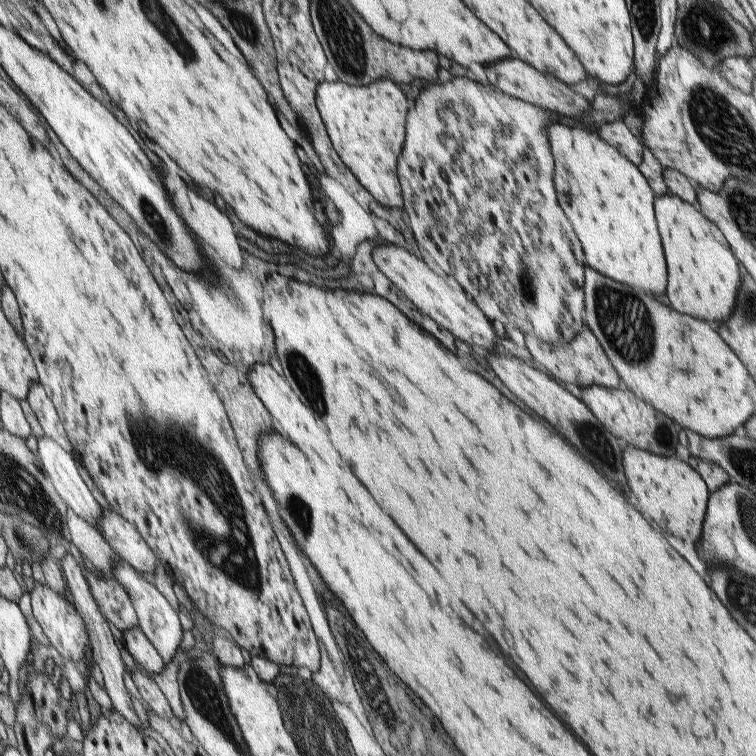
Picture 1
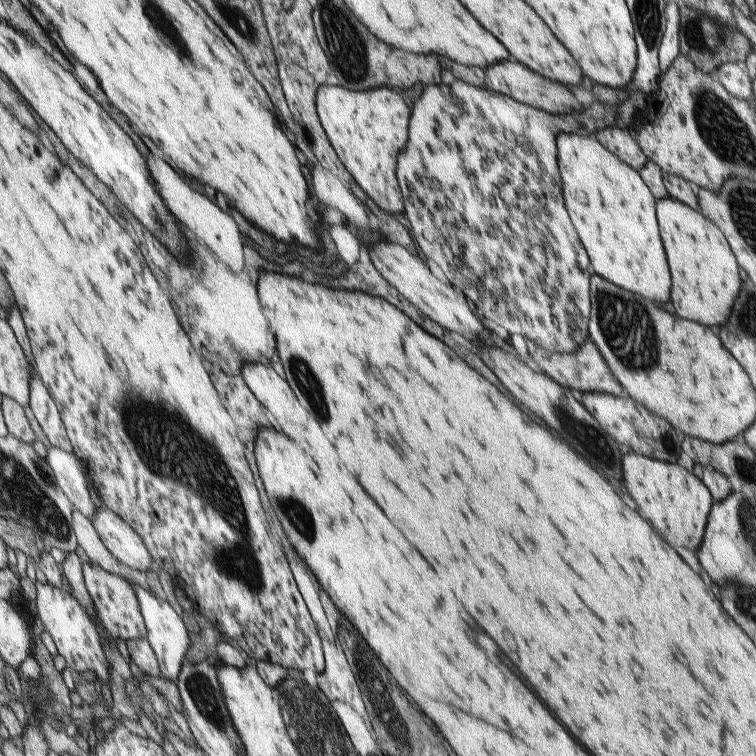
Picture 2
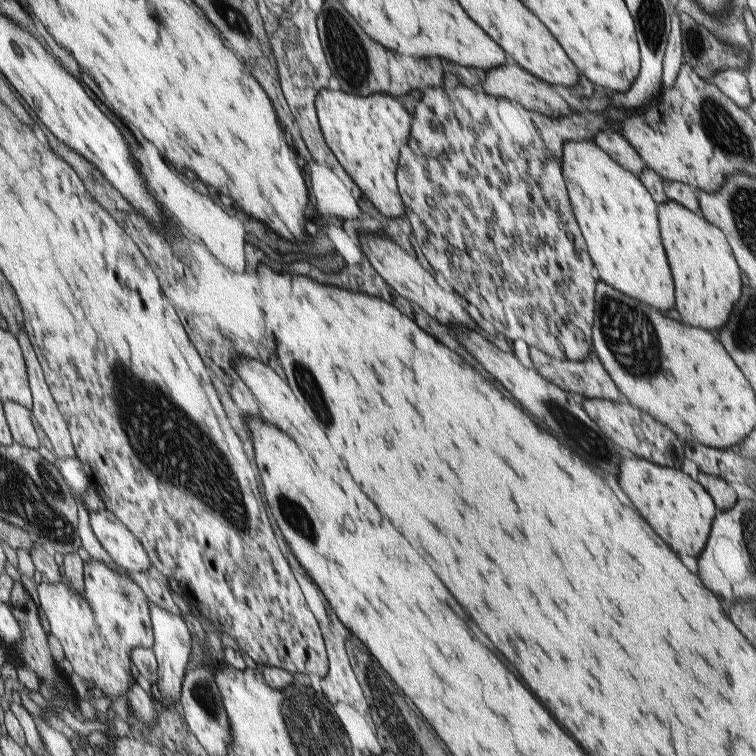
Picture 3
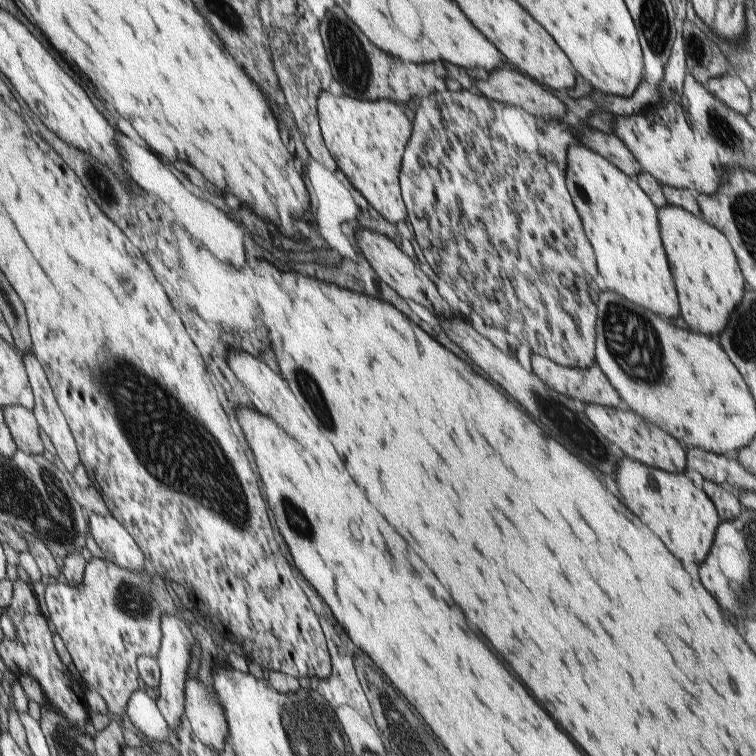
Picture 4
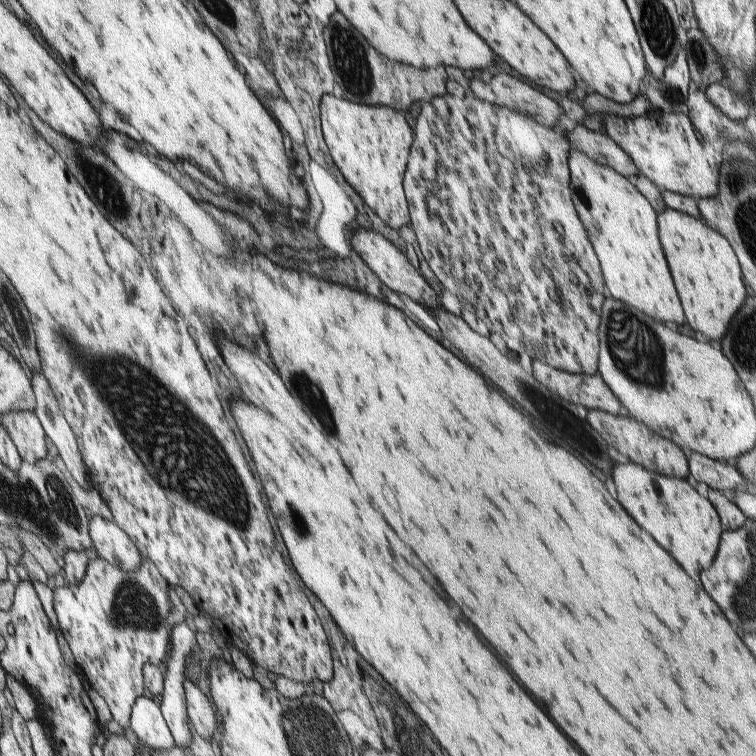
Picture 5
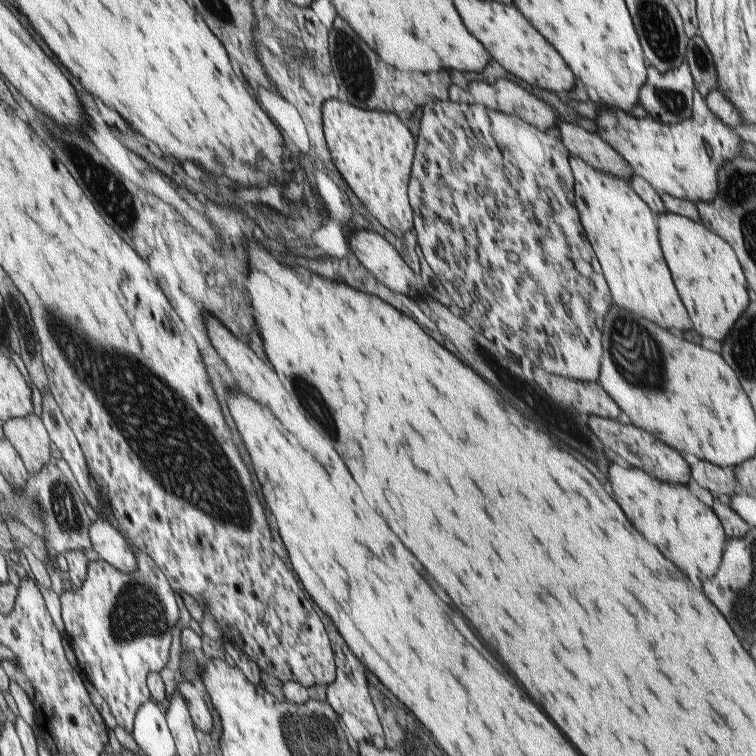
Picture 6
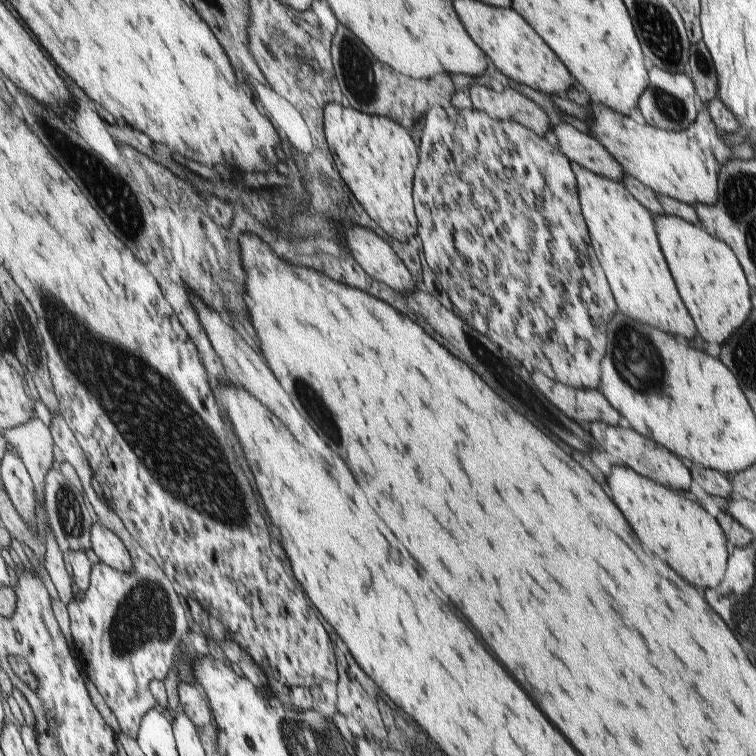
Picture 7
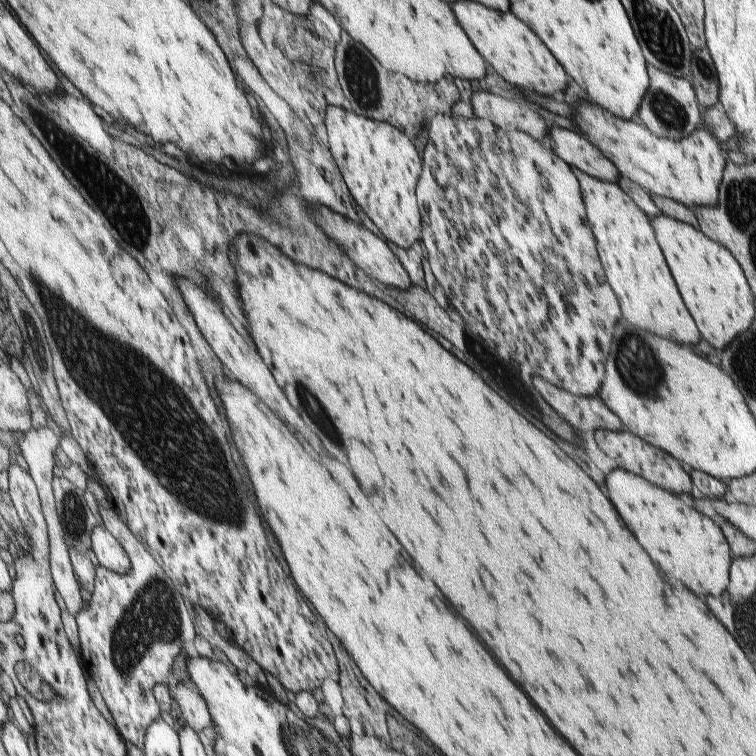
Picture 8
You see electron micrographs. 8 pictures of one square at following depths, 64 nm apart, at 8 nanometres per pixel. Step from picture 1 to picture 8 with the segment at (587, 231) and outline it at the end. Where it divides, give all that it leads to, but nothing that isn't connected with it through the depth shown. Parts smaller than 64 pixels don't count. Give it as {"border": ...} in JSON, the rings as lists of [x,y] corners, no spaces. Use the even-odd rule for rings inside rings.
{"border":[[[574,166],[572,172],[581,188],[587,219],[592,224],[606,276],[621,299],[626,321],[634,328],[666,336],[680,344],[698,344],[700,332],[697,324],[682,300],[646,213],[636,206],[617,182],[595,179]]]}

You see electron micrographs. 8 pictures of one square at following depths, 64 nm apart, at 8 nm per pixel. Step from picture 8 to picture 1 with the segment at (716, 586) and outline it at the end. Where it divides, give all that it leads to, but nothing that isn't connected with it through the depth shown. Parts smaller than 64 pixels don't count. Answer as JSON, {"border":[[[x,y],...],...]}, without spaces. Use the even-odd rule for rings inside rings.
{"border":[[[628,445],[623,451],[623,468],[628,478],[628,486],[636,496],[636,508],[642,512],[642,516],[650,516],[658,528],[662,526],[664,532],[670,532],[672,536],[684,540],[684,542],[700,542],[703,532],[703,522],[707,511],[710,491],[702,477],[688,463],[680,462],[676,457],[663,457],[658,454],[649,453]]]}

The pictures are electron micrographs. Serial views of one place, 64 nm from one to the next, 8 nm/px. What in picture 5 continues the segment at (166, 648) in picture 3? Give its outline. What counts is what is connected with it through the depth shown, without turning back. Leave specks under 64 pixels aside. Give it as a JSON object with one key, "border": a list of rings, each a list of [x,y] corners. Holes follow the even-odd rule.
{"border":[[[185,622],[174,625],[172,627],[170,652],[168,652],[168,658],[166,658],[166,690],[164,690],[161,708],[177,744],[180,744],[182,749],[188,748],[194,742],[193,725],[190,720],[189,701],[186,691],[186,662],[188,662],[190,654],[194,652],[194,648],[198,648],[198,634]]]}

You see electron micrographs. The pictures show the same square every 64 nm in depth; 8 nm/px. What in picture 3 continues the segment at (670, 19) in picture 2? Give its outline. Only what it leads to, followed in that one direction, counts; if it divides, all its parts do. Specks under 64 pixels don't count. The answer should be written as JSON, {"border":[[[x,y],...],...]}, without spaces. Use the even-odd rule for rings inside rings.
{"border":[[[678,12],[671,16],[670,24],[671,32],[663,60],[662,82],[666,89],[672,89],[675,86],[678,73],[685,63],[681,37],[681,18]]]}

